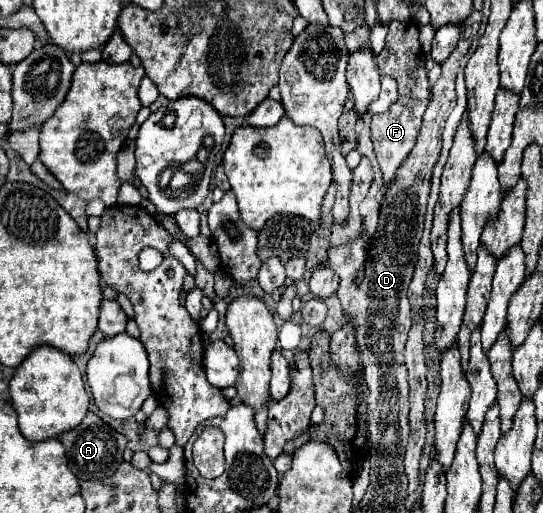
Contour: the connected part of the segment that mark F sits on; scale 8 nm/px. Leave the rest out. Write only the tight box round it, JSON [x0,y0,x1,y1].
[372,20,430,186]

